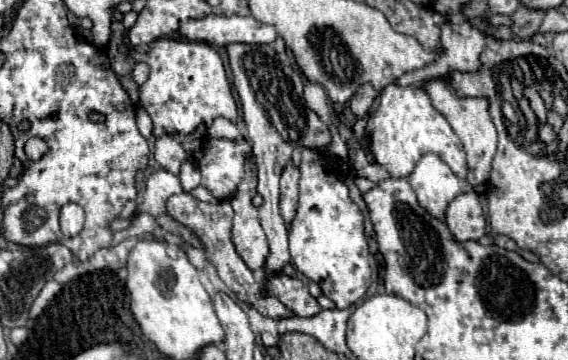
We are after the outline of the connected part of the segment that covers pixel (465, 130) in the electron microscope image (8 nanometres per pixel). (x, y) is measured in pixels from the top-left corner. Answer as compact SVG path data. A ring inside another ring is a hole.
M434 79L434 81L426 83L424 89L428 91L428 95L432 99L432 105L446 117L446 121L452 125L452 129L456 131L456 135L464 143L464 151L468 155L466 181L470 185L488 183L492 161L494 161L494 153L496 153L496 127L494 127L494 123L490 119L490 113L488 113L488 101L486 99L460 99L450 89L450 85L444 83L444 79Z

